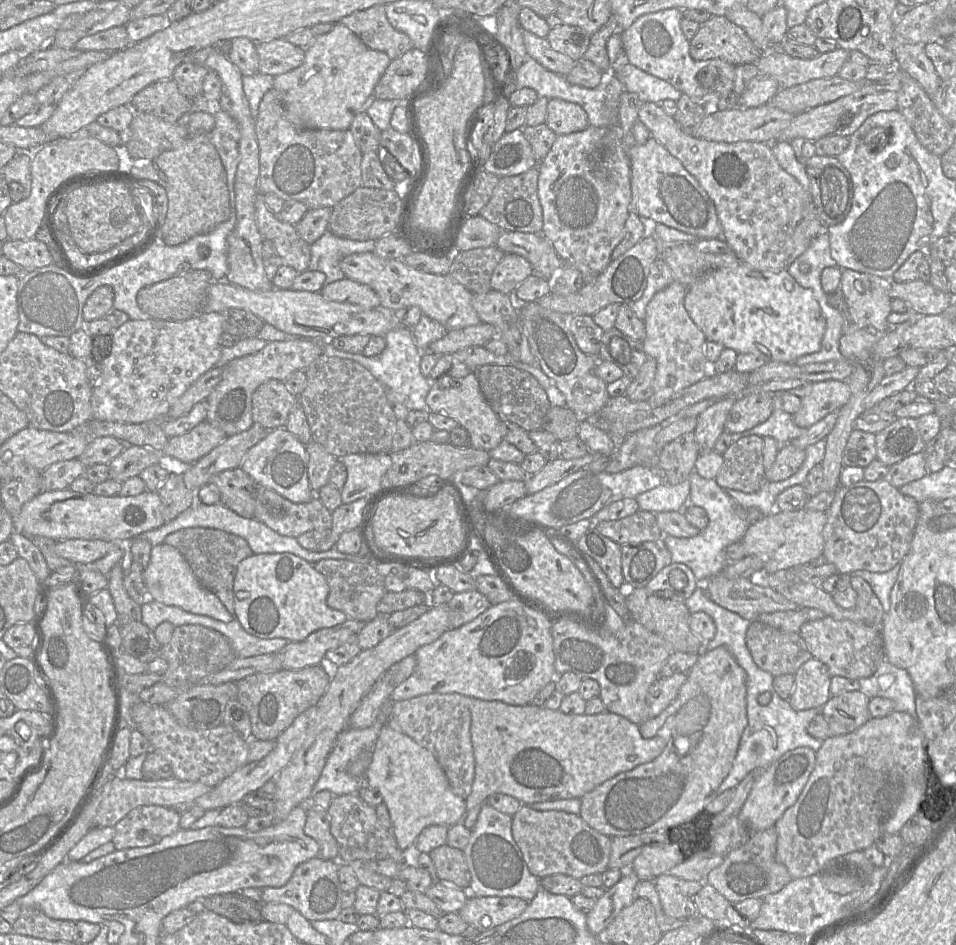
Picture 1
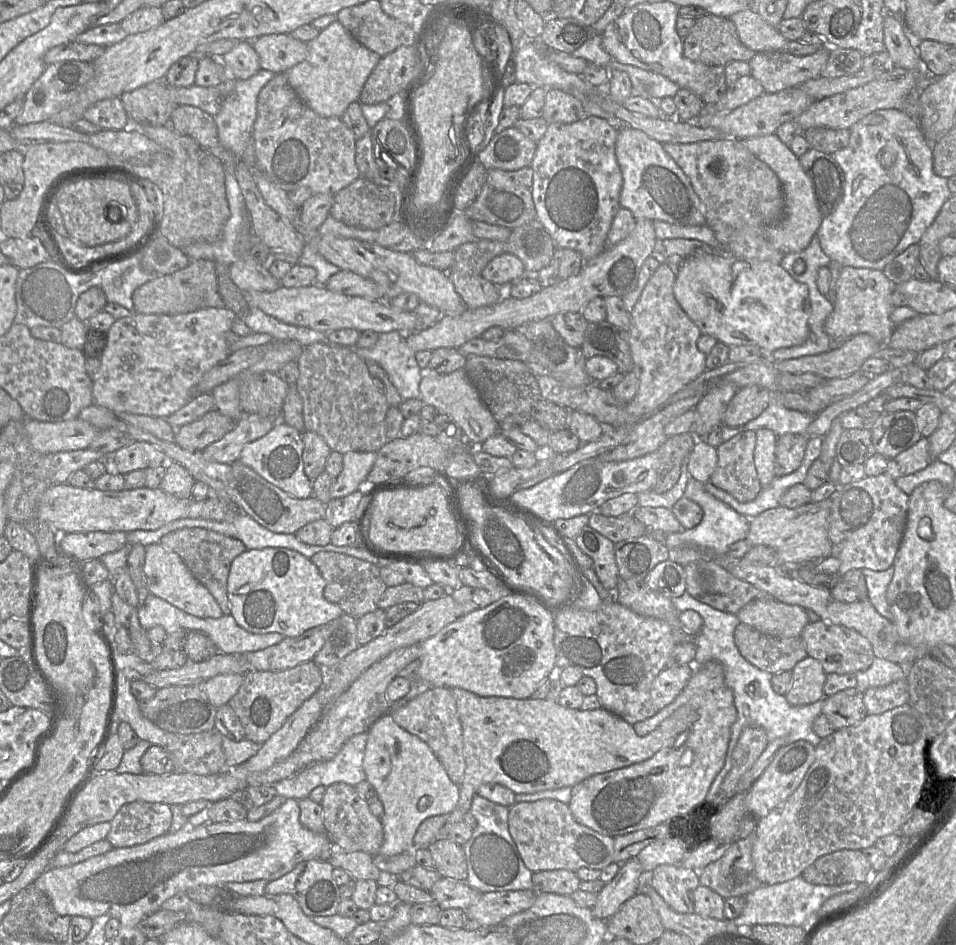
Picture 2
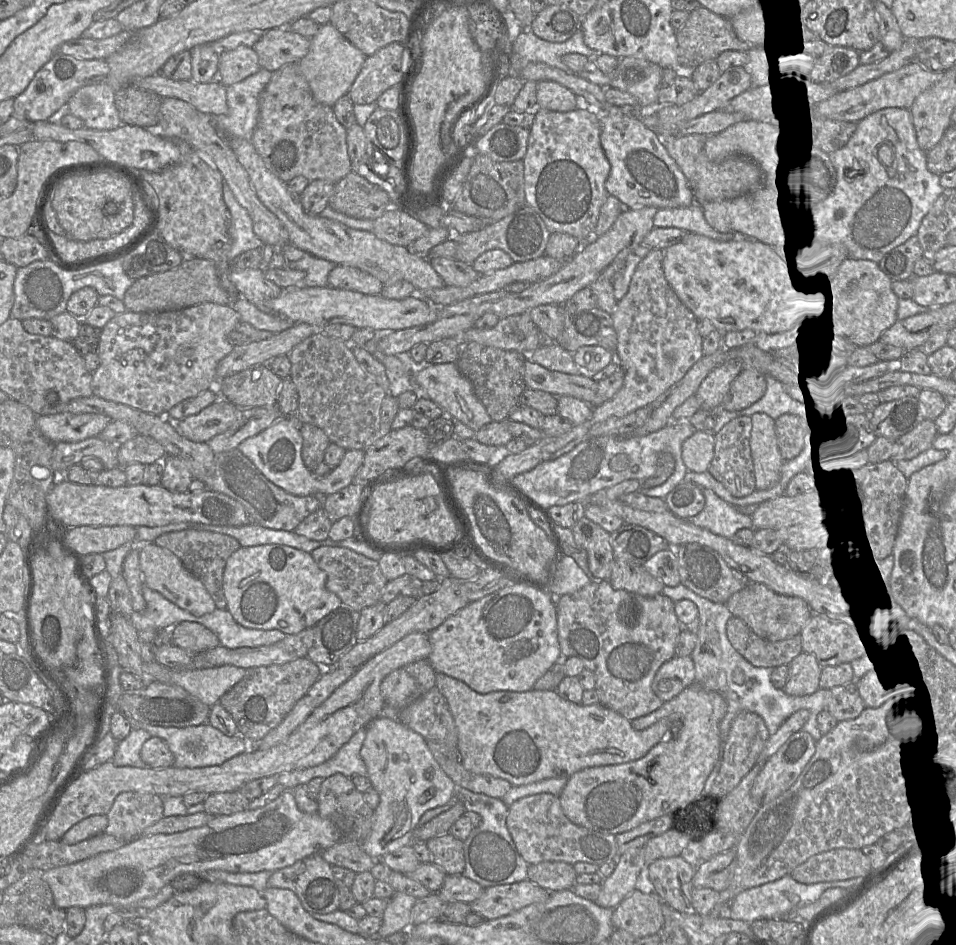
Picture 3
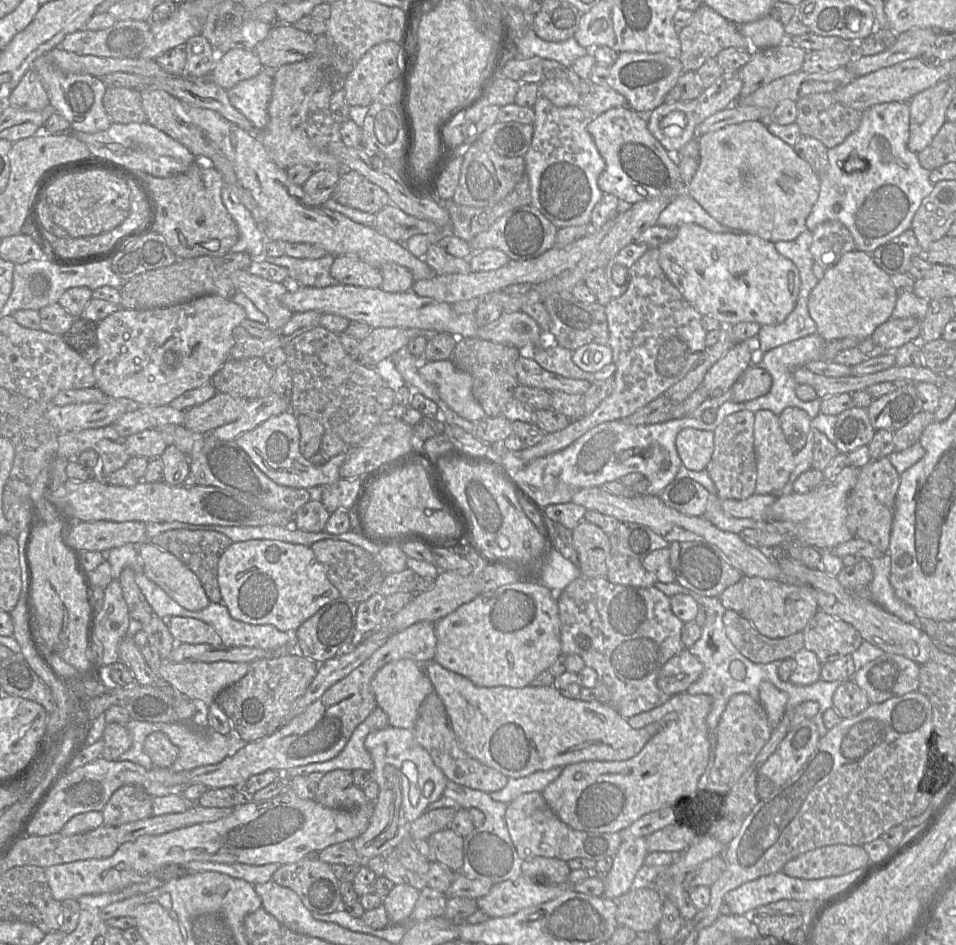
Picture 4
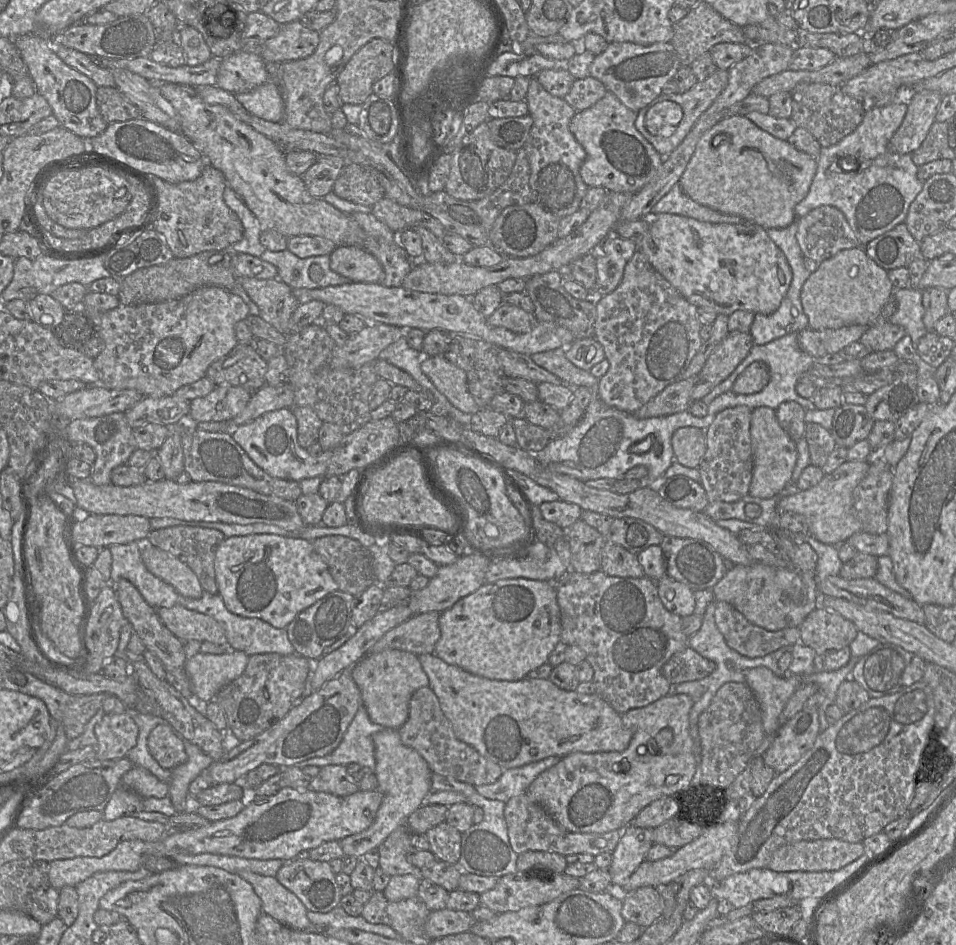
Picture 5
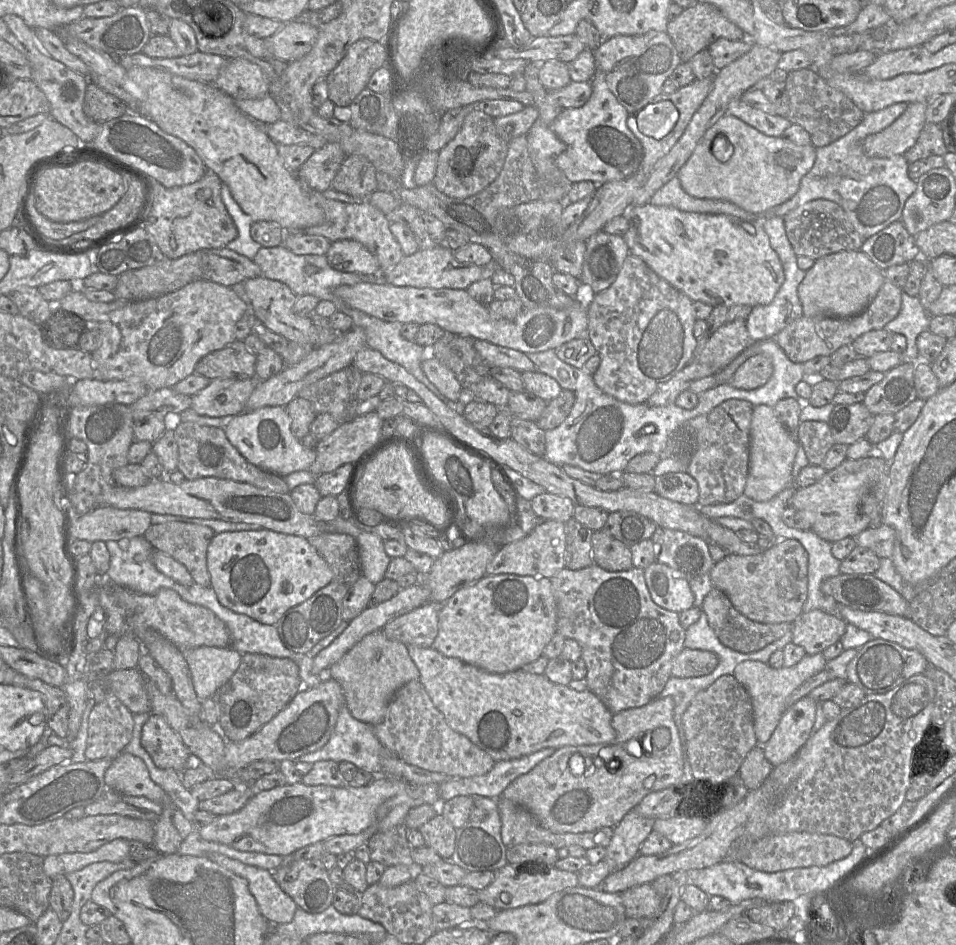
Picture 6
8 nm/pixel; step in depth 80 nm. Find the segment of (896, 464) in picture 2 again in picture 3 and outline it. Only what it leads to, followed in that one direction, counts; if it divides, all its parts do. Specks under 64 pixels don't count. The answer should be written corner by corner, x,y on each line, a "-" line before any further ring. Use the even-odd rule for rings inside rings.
922,420
911,431
892,442
893,463
900,460
910,460
920,453
930,449
937,434
934,421

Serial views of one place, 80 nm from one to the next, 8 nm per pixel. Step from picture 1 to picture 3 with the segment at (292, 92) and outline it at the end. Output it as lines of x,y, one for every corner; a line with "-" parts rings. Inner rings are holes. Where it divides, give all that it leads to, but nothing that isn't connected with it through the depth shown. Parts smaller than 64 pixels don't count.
332,24
321,25
318,33
311,38
310,49
298,63
315,100
332,107
343,95
347,95
355,81
366,56
347,40

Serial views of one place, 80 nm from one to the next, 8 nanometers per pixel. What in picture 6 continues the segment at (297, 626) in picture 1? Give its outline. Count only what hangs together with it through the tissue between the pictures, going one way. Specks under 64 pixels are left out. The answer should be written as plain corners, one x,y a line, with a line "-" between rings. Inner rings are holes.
266,528
215,534
207,549
207,568
223,606
267,625
275,625
288,609
334,579
327,562
307,538

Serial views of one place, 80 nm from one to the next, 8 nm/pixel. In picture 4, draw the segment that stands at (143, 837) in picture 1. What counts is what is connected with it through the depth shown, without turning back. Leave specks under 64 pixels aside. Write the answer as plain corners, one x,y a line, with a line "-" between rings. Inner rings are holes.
124,785
118,788
102,810
107,826
120,826
153,815
153,798
144,788

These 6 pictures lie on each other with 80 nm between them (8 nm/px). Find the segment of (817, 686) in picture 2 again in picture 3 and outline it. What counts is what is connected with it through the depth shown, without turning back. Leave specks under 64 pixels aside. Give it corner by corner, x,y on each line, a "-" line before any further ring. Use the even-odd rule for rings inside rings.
802,652
790,663
790,678
784,691
791,696
810,695
819,689
822,667
812,654

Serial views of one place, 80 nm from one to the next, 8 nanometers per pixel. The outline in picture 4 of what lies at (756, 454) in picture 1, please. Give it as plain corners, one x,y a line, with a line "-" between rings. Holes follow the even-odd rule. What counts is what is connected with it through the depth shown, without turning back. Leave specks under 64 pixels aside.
734,412
719,424
714,433
714,451
706,471
715,484
720,500
745,500
755,494
756,459
753,446
754,413

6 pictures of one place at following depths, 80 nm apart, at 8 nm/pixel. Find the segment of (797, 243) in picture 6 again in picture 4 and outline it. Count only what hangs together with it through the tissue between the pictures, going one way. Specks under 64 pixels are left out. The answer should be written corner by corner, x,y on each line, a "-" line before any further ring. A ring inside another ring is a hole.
828,220
819,224
812,231
811,253
814,261
827,270
856,246
850,231
838,220

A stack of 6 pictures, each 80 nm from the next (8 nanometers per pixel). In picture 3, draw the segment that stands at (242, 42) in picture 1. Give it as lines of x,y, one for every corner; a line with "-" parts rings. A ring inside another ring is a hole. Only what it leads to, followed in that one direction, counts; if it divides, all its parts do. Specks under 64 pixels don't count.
240,45
233,50
220,53
216,80
228,87
255,74
260,68
254,48

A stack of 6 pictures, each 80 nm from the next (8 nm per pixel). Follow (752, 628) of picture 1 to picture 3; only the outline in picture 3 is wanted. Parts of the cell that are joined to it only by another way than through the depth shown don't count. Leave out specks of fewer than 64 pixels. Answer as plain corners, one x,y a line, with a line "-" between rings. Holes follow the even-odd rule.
735,616
727,622
727,636
735,650
756,667
790,665
803,652
801,634
781,641
770,641
757,635

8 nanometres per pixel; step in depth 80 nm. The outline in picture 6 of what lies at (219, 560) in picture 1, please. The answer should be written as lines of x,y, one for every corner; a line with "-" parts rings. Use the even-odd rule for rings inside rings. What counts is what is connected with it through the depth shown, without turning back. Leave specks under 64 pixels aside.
181,521
165,522
150,525
144,538
155,550
182,563
195,583
211,586
211,578
207,568
207,549
215,532
198,524

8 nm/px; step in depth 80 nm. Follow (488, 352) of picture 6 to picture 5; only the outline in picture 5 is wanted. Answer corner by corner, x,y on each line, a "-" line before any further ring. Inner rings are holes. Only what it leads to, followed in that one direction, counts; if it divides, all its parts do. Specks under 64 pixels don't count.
501,348
499,362
505,376
524,378
535,384
548,382
563,385
562,380
546,369
538,366
530,356
516,351

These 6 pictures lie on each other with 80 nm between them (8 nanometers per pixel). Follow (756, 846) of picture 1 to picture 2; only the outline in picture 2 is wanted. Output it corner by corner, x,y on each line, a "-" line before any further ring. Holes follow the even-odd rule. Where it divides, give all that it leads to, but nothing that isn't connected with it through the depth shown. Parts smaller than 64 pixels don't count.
754,832
730,844
721,858
699,871
700,885
709,887
724,899
745,896
760,887
751,858
753,842

